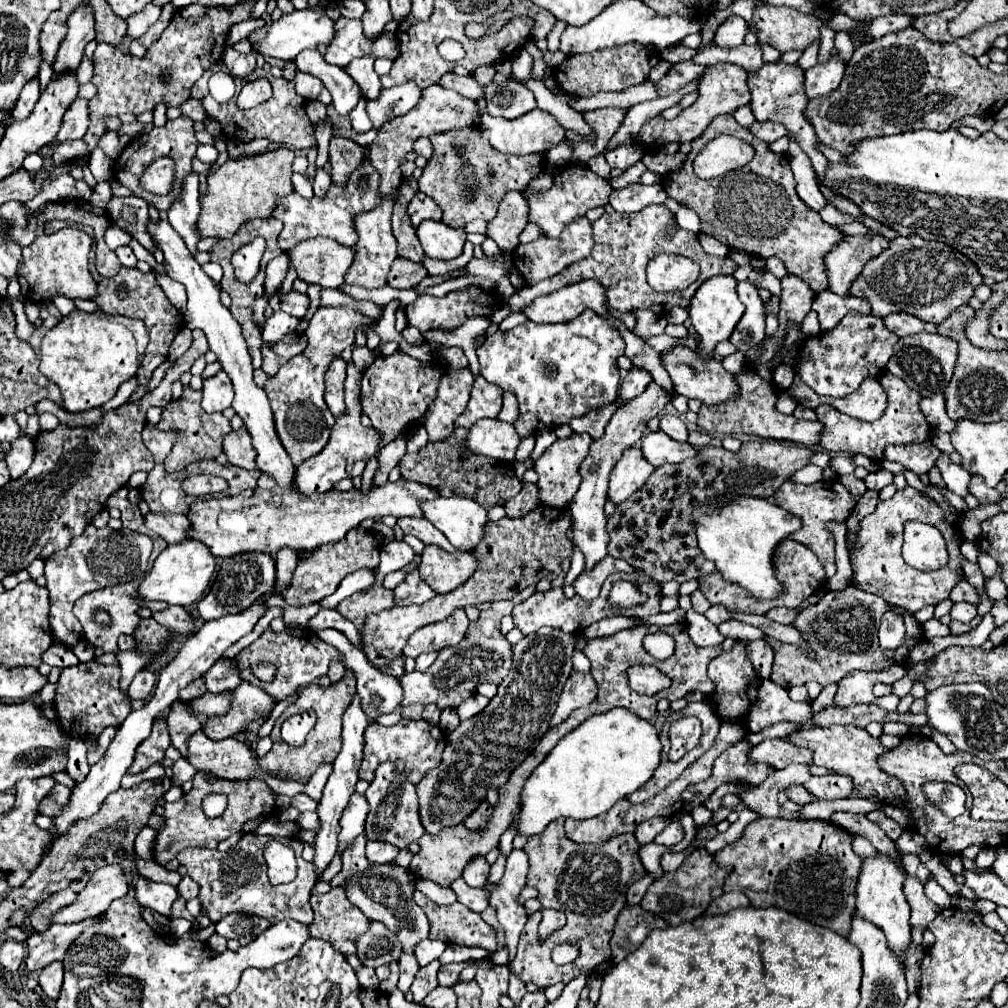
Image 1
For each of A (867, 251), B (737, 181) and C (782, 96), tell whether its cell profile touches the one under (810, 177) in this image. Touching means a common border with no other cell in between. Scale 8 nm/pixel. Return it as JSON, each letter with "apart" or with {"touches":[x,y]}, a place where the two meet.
{"A":"apart","B":{"touches":[795,186]},"C":{"touches":[806,155]}}

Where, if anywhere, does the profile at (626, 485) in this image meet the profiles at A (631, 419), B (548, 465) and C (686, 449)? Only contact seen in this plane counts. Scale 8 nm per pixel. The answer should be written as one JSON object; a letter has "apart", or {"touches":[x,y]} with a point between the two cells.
{"A":{"touches":[614,466]},"B":"apart","C":{"touches":[643,457]}}

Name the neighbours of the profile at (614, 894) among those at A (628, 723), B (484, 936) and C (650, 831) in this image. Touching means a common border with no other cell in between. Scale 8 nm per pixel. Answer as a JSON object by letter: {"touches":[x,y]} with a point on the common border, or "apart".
{"A":{"touches":[546,826]},"B":"apart","C":{"touches":[636,838]}}

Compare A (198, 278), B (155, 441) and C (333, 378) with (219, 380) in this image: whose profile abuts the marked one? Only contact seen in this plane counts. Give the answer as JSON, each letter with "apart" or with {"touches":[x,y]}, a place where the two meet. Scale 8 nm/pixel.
{"A":{"touches":[232,385]},"B":"apart","C":"apart"}

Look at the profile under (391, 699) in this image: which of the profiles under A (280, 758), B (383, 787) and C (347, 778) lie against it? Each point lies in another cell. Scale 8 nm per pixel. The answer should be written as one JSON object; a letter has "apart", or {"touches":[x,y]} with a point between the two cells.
{"A":{"touches":[355,679]},"B":"apart","C":{"touches":[362,707]}}

